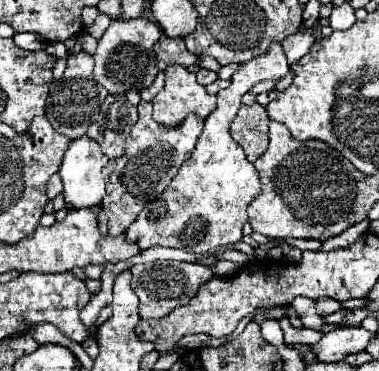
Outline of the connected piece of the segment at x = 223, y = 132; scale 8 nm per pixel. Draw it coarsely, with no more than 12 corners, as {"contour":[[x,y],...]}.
{"contour":[[280,43],[240,65],[196,149],[126,241],[206,253],[242,239],[260,179],[228,133],[280,79]]}

